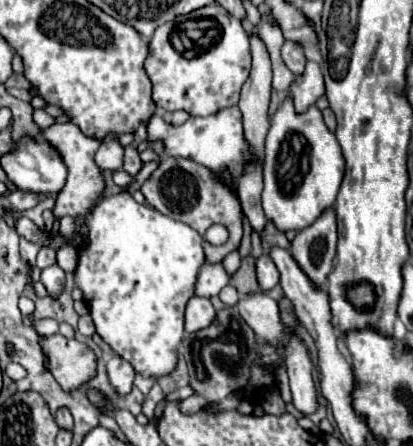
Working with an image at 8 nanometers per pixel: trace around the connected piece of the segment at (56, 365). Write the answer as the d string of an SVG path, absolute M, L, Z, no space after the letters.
M53 334L39 336L39 346L49 362L49 370L65 390L73 390L95 374L97 360L87 344Z

